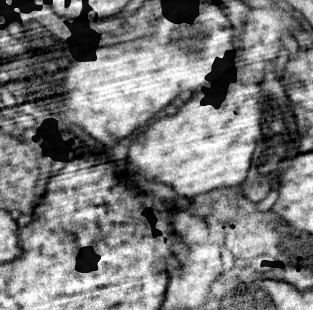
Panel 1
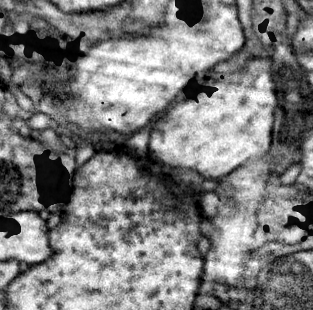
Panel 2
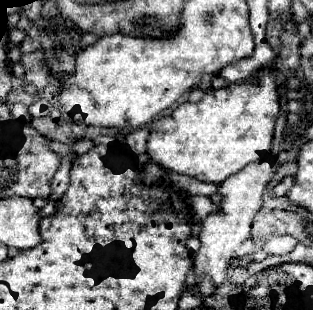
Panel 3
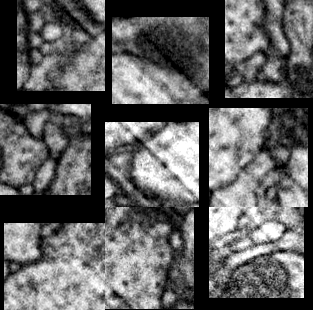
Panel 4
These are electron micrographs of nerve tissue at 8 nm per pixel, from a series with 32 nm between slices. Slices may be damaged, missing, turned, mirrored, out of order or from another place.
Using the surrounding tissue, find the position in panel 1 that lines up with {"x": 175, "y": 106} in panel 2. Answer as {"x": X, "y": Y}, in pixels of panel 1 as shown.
{"x": 158, "y": 121}

